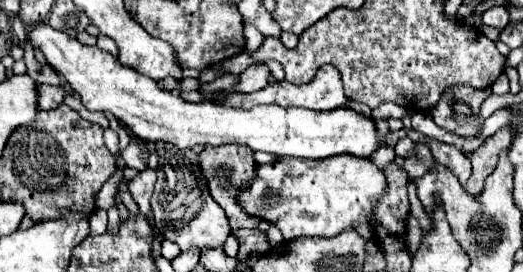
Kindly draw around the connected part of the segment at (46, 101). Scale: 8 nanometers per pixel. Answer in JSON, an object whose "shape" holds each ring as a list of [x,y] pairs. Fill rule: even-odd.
{"shape":[[[39,86],[39,110],[53,110],[63,104],[67,90],[63,86]]]}

